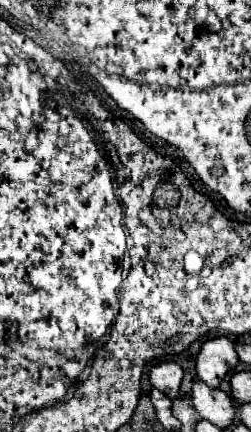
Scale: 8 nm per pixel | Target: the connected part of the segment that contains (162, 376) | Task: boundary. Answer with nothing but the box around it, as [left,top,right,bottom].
[150,361,182,399]

